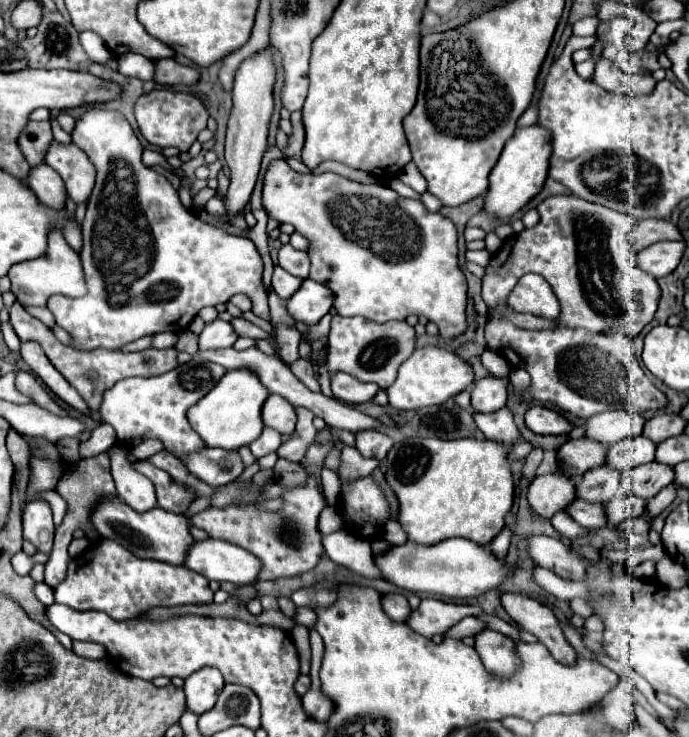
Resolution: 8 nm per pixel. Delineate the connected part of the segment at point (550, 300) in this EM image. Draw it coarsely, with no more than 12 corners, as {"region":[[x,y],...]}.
{"region":[[526,274],[506,306],[556,322],[560,304],[540,274]]}

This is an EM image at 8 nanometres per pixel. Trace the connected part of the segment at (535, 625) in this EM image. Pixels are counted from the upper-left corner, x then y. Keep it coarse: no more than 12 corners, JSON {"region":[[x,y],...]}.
{"region":[[500,594],[502,608],[532,632],[558,662],[576,652],[548,606],[536,598]]}

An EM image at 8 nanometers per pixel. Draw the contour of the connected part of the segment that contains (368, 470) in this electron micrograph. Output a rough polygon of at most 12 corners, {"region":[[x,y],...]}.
{"region":[[352,446],[342,450],[340,476],[356,480],[372,474],[380,460],[364,458]]}

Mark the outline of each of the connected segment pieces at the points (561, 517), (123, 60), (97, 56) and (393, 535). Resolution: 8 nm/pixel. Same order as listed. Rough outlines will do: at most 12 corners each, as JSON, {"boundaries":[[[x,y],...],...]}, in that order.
{"boundaries":[[[566,510],[552,516],[562,536],[576,540],[590,530],[582,528],[568,516]],[[134,54],[118,58],[118,70],[140,80],[154,80],[152,60]],[[82,32],[80,42],[94,62],[116,58],[98,34]],[[394,519],[383,528],[383,537],[392,545],[407,542],[407,535]]]}

